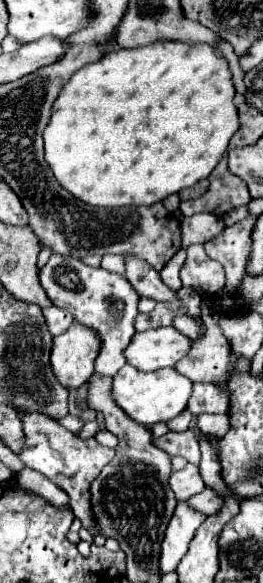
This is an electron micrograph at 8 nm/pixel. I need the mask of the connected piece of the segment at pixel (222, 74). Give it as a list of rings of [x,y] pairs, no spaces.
[[[159,40],[149,46],[139,46],[139,48],[113,48],[101,60],[81,68],[79,74],[73,74],[71,82],[65,84],[65,90],[61,90],[59,98],[53,104],[51,120],[43,132],[45,160],[49,162],[59,184],[65,190],[69,190],[75,198],[79,198],[91,206],[115,208],[115,206],[143,206],[143,204],[159,202],[171,194],[181,192],[183,188],[197,184],[199,180],[205,180],[213,172],[213,168],[225,154],[229,140],[241,126],[237,106],[233,104],[235,92],[237,90],[233,84],[233,74],[229,70],[227,60],[223,56],[219,56],[211,44],[187,44],[181,40]]]

